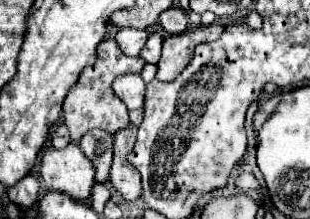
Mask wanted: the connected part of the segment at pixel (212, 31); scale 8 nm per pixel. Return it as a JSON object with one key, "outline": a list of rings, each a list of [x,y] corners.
{"outline":[[[211,25],[203,30],[191,29],[177,36],[165,36],[163,54],[161,60],[157,62],[157,80],[163,82],[175,80],[181,74],[181,70],[189,64],[195,47],[217,40],[223,30],[222,26]]]}

